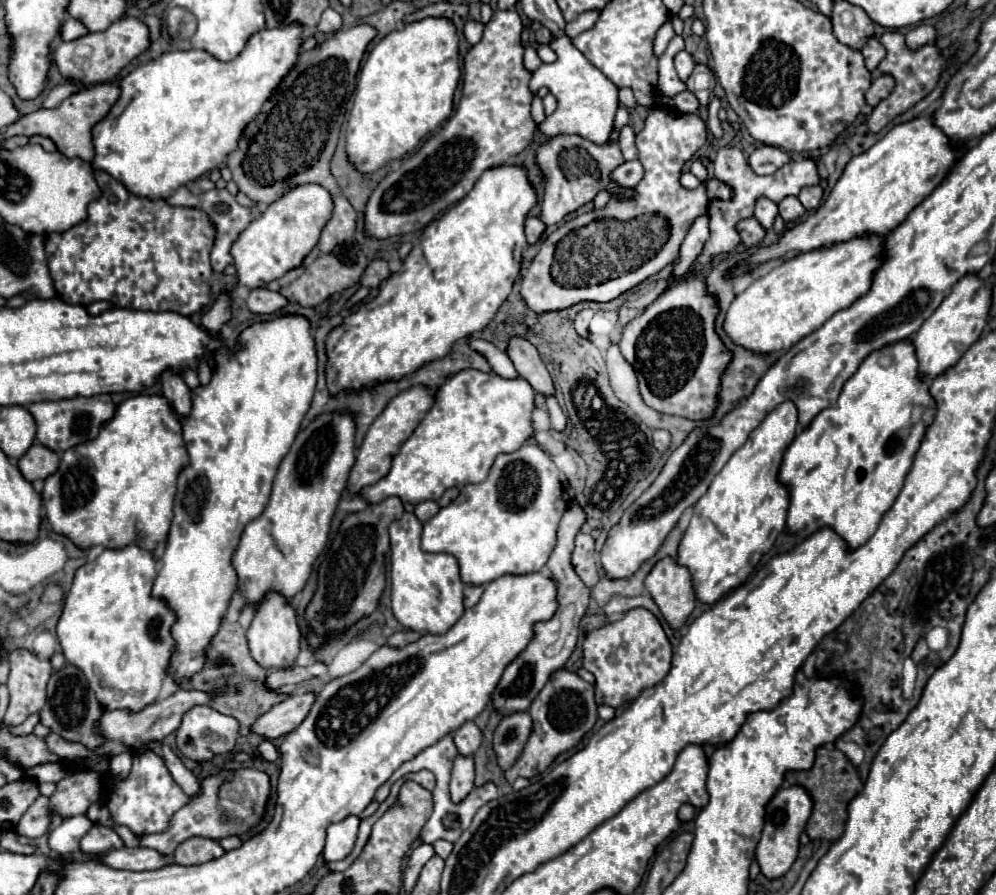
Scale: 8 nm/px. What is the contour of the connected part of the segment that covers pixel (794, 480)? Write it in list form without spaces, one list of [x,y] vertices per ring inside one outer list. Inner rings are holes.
[[[902,339],[898,343],[890,343],[888,347],[880,349],[880,351],[872,351],[858,367],[858,371],[844,383],[842,391],[840,391],[840,397],[836,401],[836,405],[820,411],[812,423],[806,427],[806,431],[800,431],[796,435],[796,439],[792,441],[792,445],[788,447],[786,455],[784,455],[784,461],[782,461],[782,467],[780,467],[780,481],[784,485],[790,487],[790,509],[788,509],[788,529],[792,533],[798,533],[802,537],[810,535],[812,529],[806,529],[814,519],[820,521],[820,527],[822,525],[828,525],[832,527],[840,537],[844,537],[844,541],[848,541],[848,545],[852,549],[864,545],[870,535],[876,531],[878,523],[880,523],[880,517],[890,509],[890,505],[894,503],[896,495],[900,493],[900,487],[904,485],[904,479],[908,475],[908,467],[912,467],[912,459],[916,455],[916,447],[920,447],[920,439],[924,439],[924,431],[928,431],[928,423],[932,423],[934,415],[936,415],[936,401],[932,399],[930,391],[928,391],[928,383],[926,379],[920,375],[918,371],[918,359],[916,359],[916,353],[914,353],[914,343],[910,339]]]

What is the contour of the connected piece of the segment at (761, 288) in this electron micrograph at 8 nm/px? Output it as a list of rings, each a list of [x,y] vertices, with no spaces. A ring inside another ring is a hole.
[[[868,235],[868,239],[848,239],[848,243],[836,243],[836,247],[820,247],[820,251],[806,251],[790,261],[782,261],[768,273],[754,279],[754,283],[734,299],[724,321],[726,333],[742,347],[760,355],[788,351],[788,347],[804,339],[804,335],[816,331],[816,327],[826,323],[836,311],[850,307],[856,299],[860,299],[860,295],[868,293],[872,271],[880,267],[880,243],[884,243],[884,235]]]

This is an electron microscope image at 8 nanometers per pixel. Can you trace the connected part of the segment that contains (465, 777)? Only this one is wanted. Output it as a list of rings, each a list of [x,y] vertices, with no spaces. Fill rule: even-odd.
[[[458,755],[452,769],[450,793],[454,801],[462,801],[474,789],[474,759]]]

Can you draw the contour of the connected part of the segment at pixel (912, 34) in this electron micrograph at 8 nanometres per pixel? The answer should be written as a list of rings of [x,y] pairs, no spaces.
[[[918,25],[906,33],[906,47],[910,51],[916,51],[926,43],[934,43],[934,39],[936,39],[936,31],[932,25]]]

